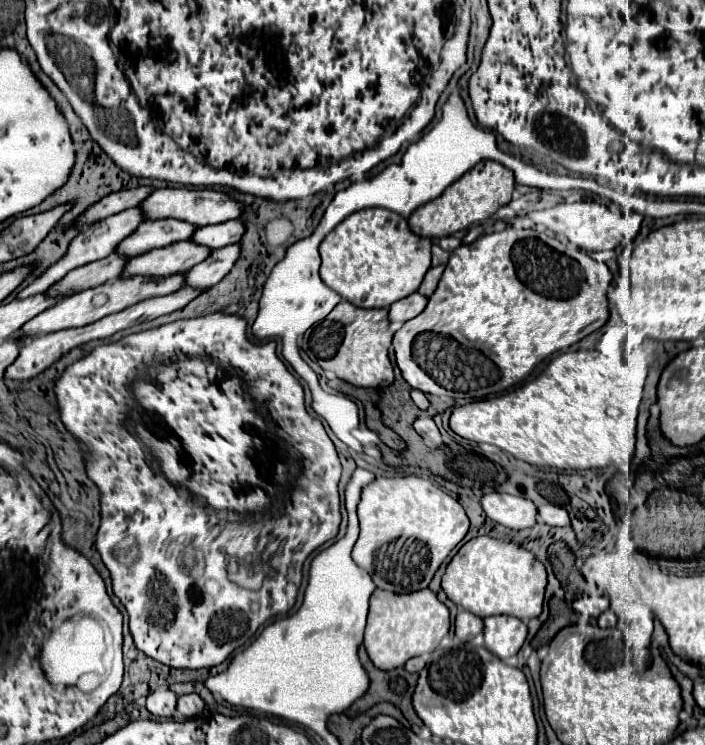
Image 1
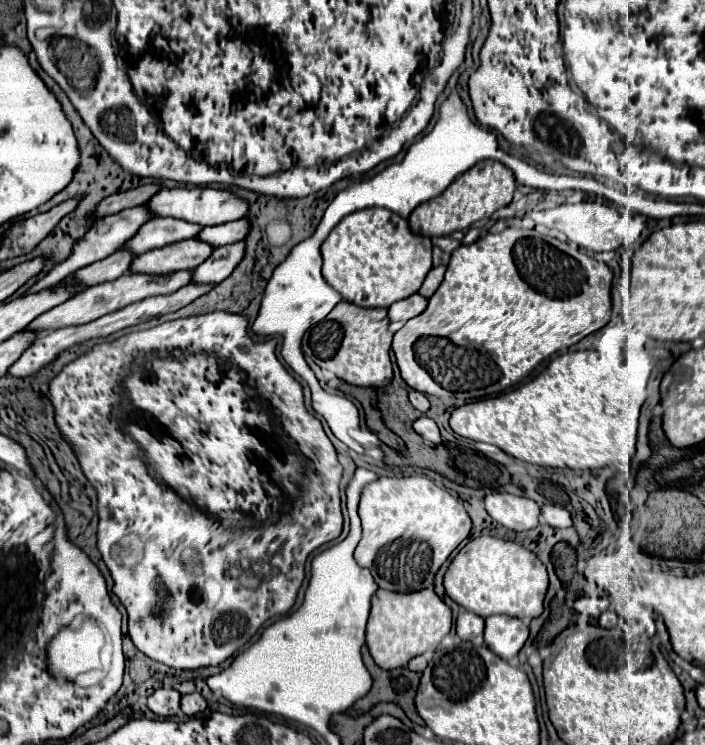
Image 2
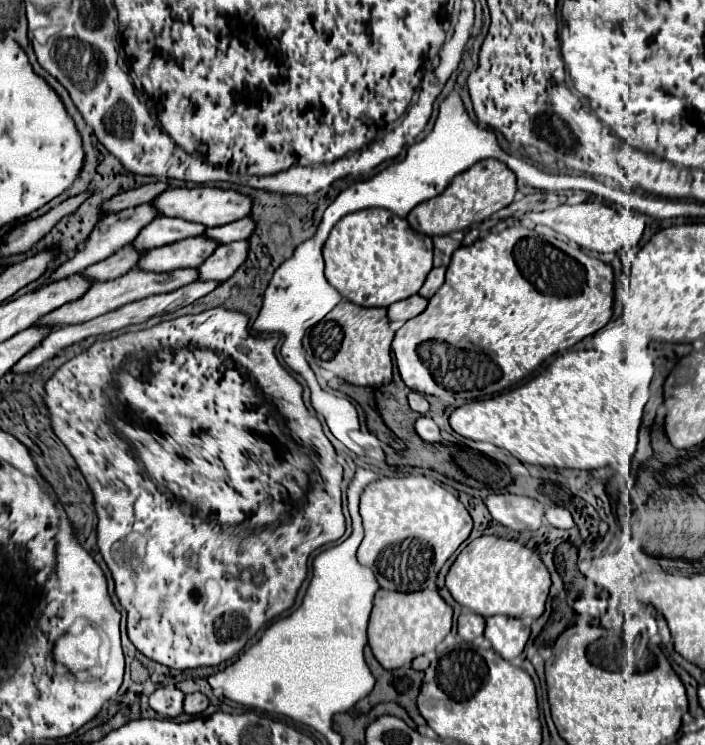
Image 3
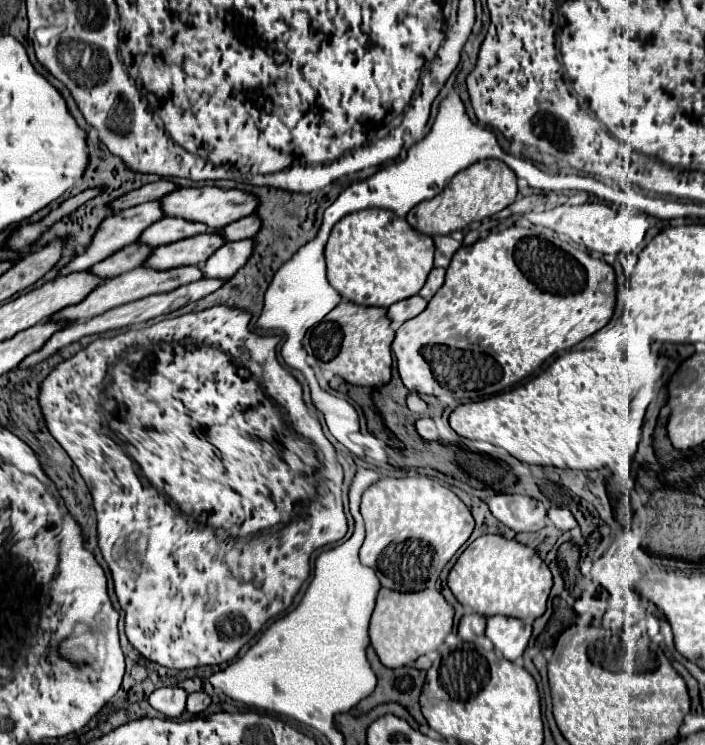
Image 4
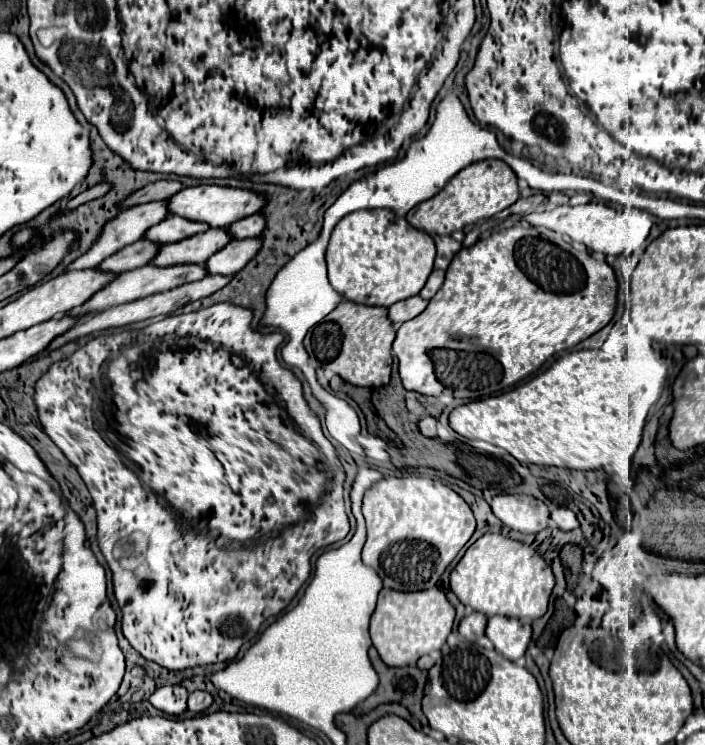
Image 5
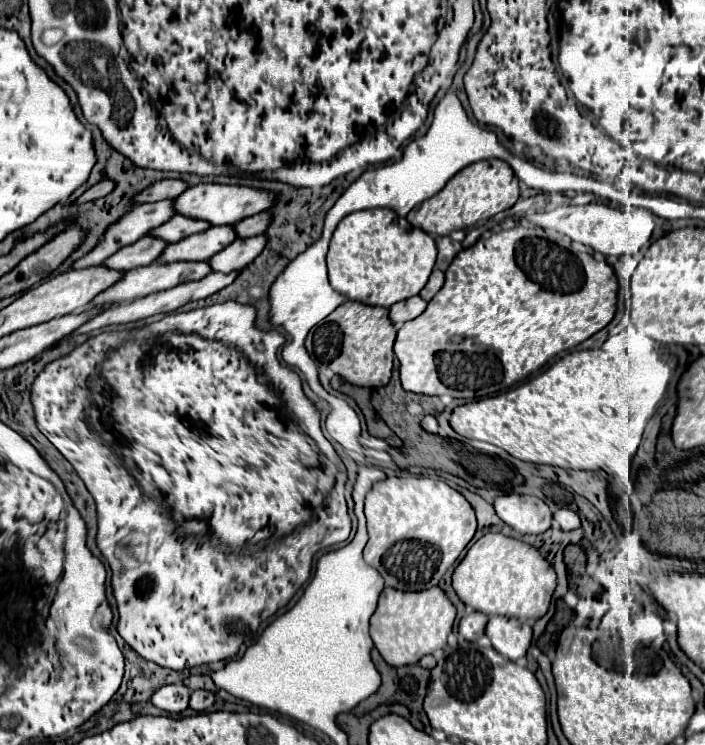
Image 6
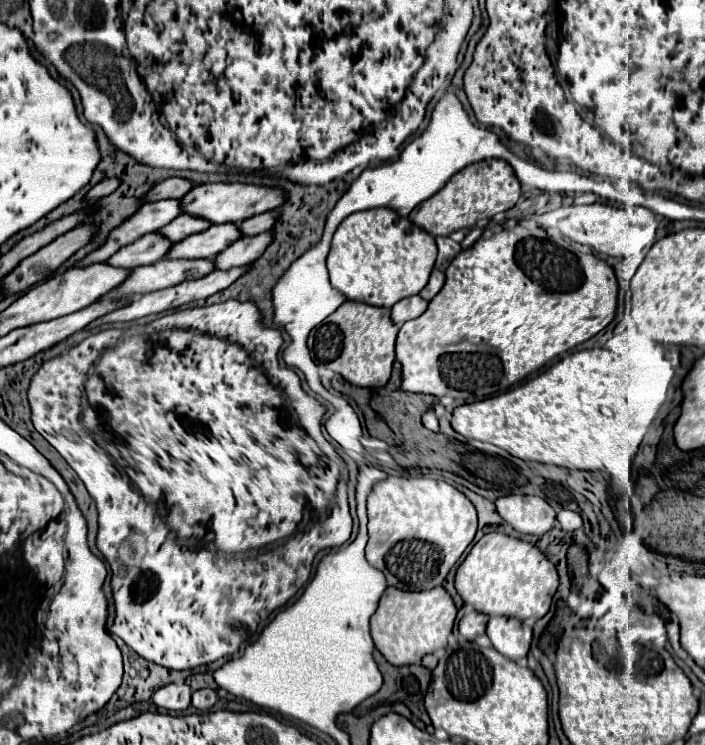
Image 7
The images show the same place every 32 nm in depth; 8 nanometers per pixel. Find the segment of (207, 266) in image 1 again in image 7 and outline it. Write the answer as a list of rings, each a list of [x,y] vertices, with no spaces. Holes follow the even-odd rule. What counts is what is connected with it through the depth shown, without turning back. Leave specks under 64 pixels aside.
[[[272,230],[256,236],[242,236],[234,244],[230,244],[224,252],[216,256],[216,268],[218,270],[230,270],[234,266],[250,264],[252,260],[258,260],[264,254],[264,248],[272,244]]]

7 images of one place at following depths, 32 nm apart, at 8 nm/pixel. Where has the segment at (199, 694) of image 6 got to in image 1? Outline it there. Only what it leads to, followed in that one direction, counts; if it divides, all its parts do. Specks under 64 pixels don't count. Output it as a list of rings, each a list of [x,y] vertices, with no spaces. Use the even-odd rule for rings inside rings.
[[[194,692],[194,694],[186,694],[178,698],[178,712],[186,718],[194,718],[204,710],[204,700]]]

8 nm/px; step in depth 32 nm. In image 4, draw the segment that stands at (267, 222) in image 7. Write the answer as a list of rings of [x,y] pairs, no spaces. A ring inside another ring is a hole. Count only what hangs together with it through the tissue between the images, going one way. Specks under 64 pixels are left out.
[[[252,214],[252,216],[248,216],[248,218],[240,218],[240,220],[236,220],[236,222],[228,224],[228,226],[224,226],[224,228],[220,230],[220,234],[222,234],[226,240],[232,242],[232,240],[252,238],[252,236],[256,236],[256,232],[260,232],[260,228],[262,228],[260,220],[256,220],[256,216]]]

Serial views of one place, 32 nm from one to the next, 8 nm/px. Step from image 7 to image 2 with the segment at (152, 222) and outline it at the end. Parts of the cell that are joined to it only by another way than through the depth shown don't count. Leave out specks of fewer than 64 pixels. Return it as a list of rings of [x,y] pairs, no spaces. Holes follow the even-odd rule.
[[[144,204],[144,206],[140,206],[140,208],[128,208],[128,210],[124,210],[124,212],[118,212],[118,214],[104,216],[104,218],[96,220],[94,226],[86,232],[86,236],[84,236],[80,242],[74,244],[72,256],[70,256],[68,260],[64,260],[62,264],[54,266],[42,280],[38,280],[28,292],[38,292],[38,290],[42,290],[42,288],[48,288],[48,286],[52,286],[52,284],[58,284],[58,282],[62,282],[64,278],[68,278],[70,274],[74,274],[78,268],[84,268],[84,266],[94,264],[94,262],[98,262],[98,260],[104,260],[106,256],[110,256],[112,252],[116,252],[118,248],[122,248],[132,236],[136,236],[136,232],[140,230],[142,224],[148,222],[148,218],[152,218],[152,212],[150,212],[150,208]]]

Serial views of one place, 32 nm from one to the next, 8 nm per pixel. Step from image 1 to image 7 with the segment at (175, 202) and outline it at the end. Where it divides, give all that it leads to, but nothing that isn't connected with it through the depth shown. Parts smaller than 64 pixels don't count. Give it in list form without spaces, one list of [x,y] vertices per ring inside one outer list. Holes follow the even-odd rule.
[[[218,182],[218,184],[198,184],[198,188],[188,192],[180,202],[186,214],[206,218],[212,224],[226,224],[226,222],[242,224],[244,220],[256,214],[264,214],[264,212],[280,208],[280,204],[284,204],[284,196],[286,192],[280,192],[280,188],[242,184],[242,182],[234,182],[234,184]]]

